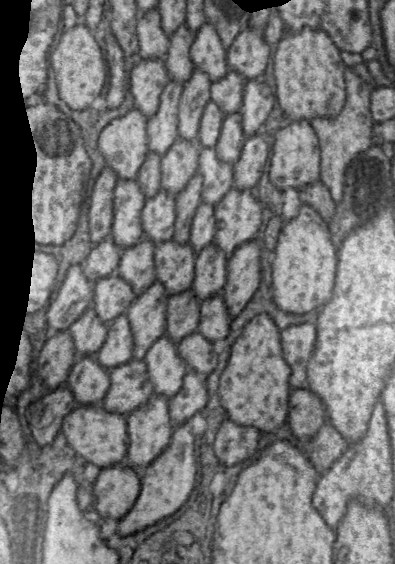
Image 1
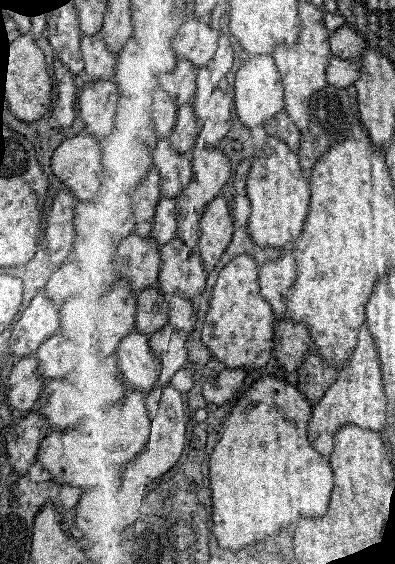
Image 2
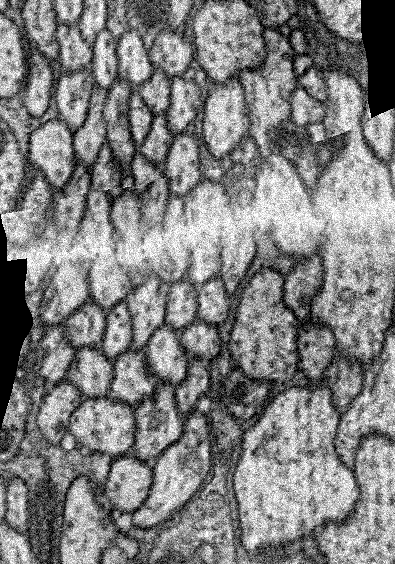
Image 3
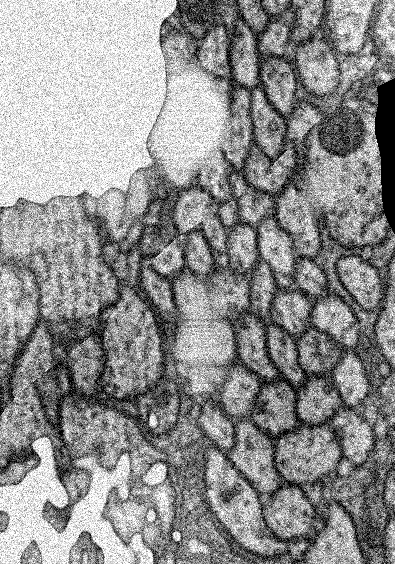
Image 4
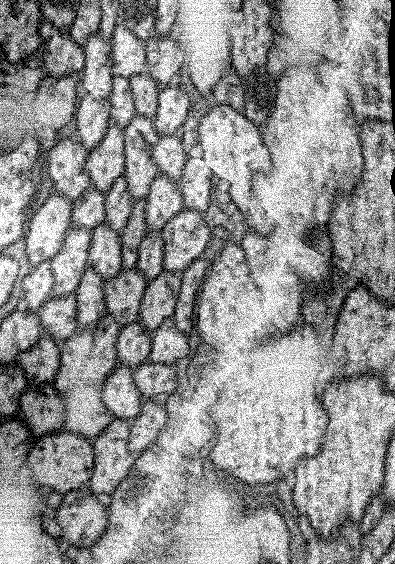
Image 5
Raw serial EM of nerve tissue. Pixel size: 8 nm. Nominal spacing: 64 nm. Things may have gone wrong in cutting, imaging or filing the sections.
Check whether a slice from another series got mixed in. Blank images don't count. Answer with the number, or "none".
none

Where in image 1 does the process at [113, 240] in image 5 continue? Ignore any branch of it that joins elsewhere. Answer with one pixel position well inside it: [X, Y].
[159, 214]

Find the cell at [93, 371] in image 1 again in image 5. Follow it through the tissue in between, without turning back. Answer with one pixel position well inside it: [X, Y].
[41, 408]

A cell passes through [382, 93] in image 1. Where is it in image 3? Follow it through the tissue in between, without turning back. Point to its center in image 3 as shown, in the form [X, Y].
[313, 81]

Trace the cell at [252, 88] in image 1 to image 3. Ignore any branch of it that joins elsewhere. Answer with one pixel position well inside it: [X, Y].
[185, 94]

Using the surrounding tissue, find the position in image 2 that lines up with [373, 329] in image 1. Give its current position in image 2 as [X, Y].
[351, 265]

